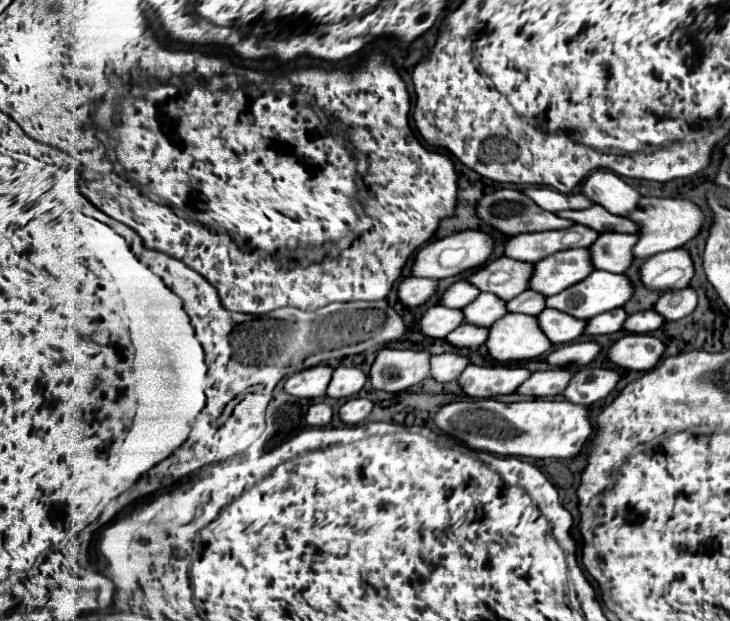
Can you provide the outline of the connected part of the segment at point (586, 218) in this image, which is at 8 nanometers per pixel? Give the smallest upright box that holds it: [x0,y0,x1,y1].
[557,205,637,233]

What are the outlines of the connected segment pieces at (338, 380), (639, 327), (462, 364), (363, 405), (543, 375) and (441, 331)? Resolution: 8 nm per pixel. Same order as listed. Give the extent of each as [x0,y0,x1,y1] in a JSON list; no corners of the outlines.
[[325,367,367,399],[623,309,663,333],[431,353,469,383],[339,397,373,425],[515,369,571,397],[417,305,463,339]]

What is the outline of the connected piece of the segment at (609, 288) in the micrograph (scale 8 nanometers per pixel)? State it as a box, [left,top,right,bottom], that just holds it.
[545,271,633,319]

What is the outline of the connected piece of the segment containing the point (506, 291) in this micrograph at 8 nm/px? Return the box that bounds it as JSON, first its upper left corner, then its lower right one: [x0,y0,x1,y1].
[465,257,533,301]

